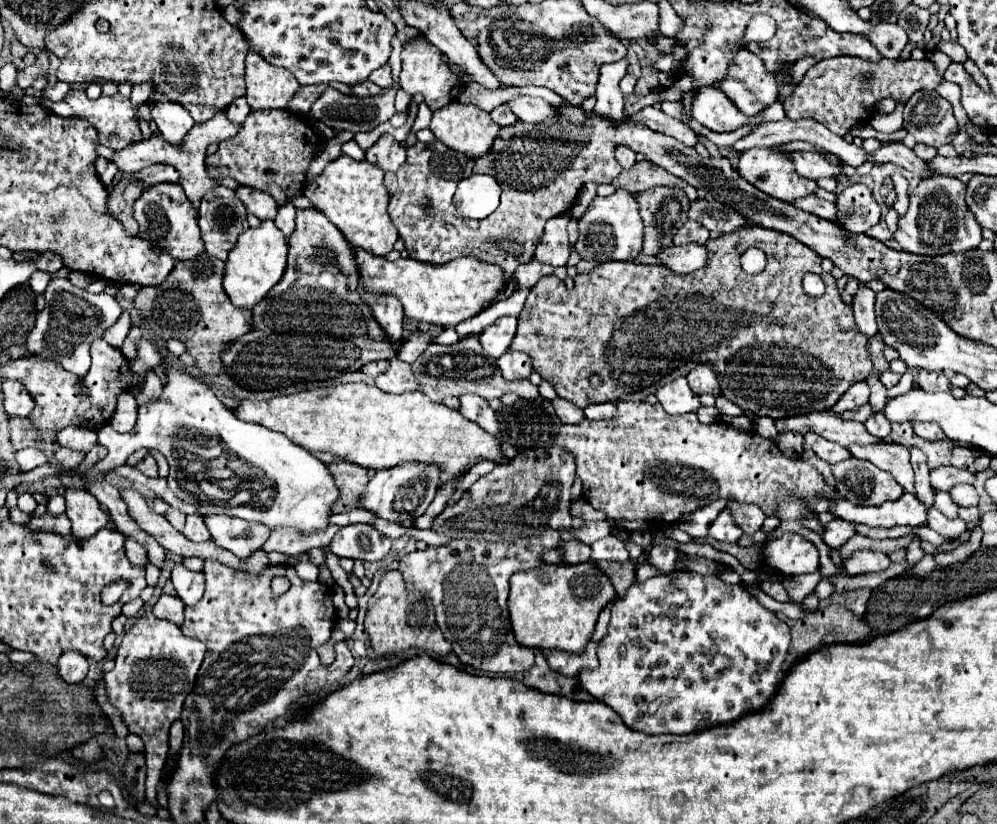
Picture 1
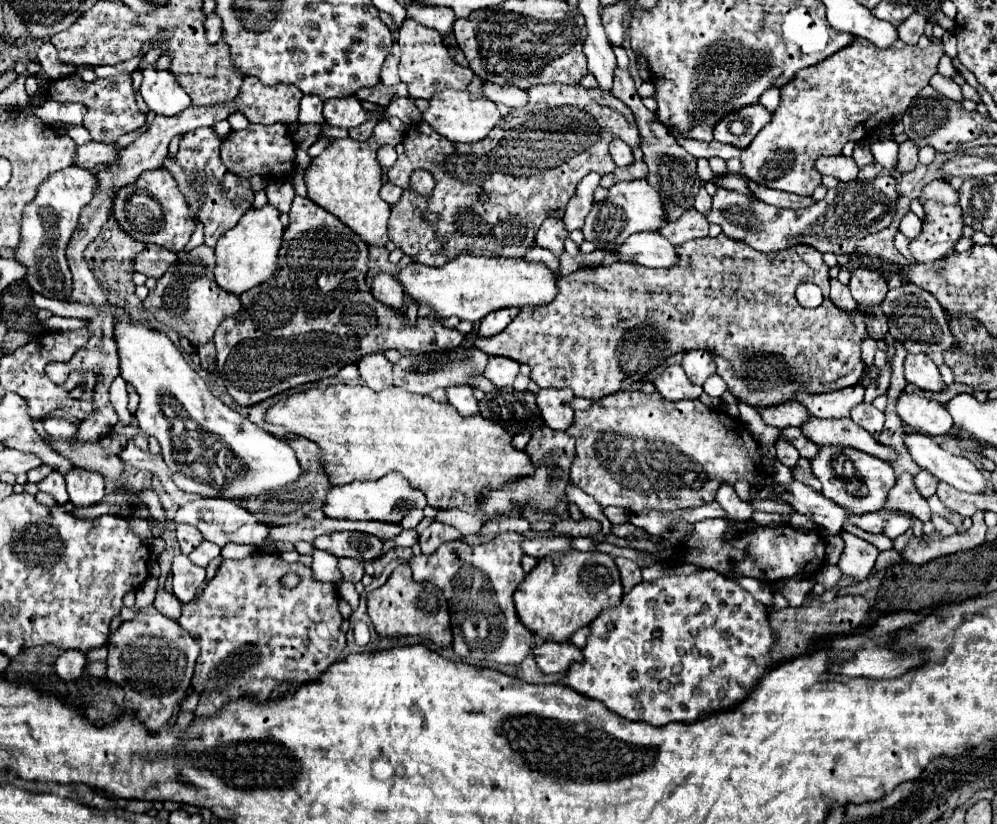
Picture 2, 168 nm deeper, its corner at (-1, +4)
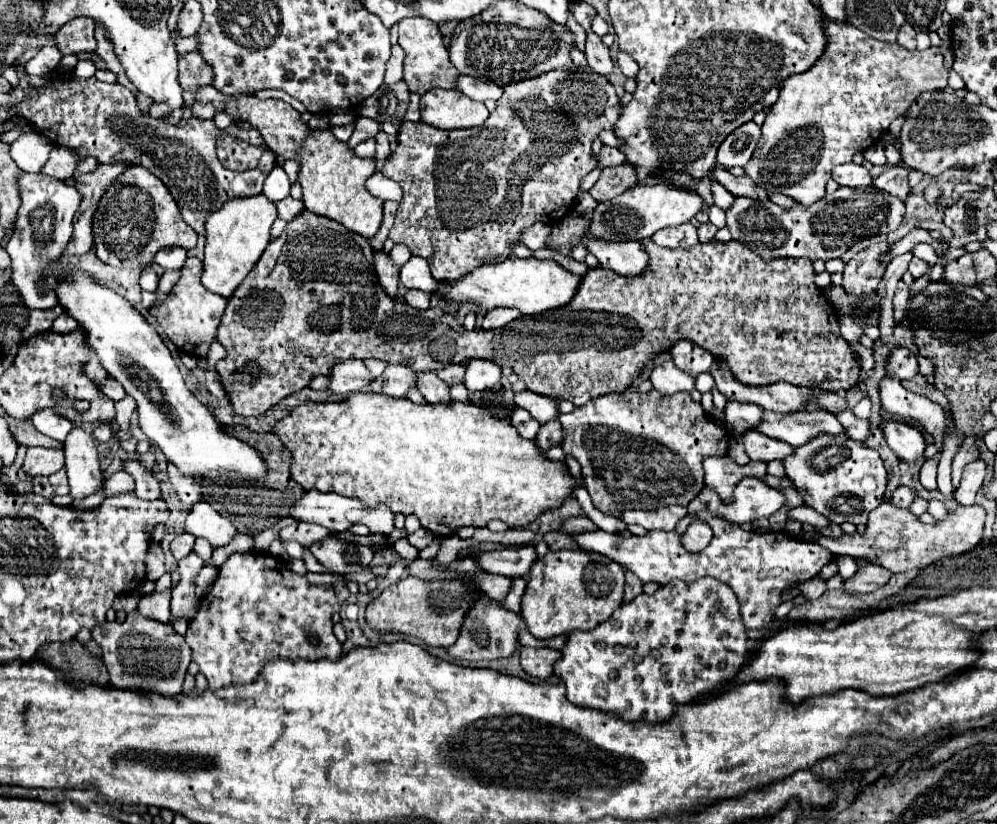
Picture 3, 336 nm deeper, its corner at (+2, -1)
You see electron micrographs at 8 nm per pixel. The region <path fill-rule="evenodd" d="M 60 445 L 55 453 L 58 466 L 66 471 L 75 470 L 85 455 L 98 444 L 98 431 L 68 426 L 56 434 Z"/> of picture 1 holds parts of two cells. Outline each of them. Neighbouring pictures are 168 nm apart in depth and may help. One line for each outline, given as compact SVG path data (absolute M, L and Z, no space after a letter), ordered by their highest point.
M68 426L56 435L56 442L60 447L84 452L85 454L92 451L92 448L98 444L98 431L87 428Z
M58 447L55 459L58 462L58 466L63 467L66 471L70 471L77 469L79 463L85 459L85 455L84 452L76 452L76 450Z

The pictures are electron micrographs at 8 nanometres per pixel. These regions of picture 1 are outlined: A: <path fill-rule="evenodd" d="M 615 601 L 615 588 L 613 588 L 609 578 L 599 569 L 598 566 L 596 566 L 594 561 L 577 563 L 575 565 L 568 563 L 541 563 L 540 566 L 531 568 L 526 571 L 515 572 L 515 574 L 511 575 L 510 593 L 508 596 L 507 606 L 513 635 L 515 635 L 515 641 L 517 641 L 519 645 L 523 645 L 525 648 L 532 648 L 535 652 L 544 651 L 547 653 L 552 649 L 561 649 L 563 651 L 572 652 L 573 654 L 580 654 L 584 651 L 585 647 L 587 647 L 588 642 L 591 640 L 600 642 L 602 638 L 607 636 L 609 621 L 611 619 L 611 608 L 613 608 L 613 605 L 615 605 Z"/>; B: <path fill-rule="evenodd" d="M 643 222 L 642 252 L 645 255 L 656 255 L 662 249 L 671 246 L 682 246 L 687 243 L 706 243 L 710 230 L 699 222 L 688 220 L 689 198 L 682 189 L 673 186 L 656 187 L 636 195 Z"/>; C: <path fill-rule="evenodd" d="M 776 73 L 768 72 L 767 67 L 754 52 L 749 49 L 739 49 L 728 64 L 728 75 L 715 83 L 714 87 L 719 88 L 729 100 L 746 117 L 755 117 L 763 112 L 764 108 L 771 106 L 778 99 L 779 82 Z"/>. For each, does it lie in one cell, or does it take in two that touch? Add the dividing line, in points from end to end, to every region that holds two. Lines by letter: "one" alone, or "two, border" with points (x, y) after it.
A: two, border (615, 599), (599, 612), (591, 634), (592, 639)
B: two, border (688, 220), (674, 232), (671, 239), (674, 245)
C: one

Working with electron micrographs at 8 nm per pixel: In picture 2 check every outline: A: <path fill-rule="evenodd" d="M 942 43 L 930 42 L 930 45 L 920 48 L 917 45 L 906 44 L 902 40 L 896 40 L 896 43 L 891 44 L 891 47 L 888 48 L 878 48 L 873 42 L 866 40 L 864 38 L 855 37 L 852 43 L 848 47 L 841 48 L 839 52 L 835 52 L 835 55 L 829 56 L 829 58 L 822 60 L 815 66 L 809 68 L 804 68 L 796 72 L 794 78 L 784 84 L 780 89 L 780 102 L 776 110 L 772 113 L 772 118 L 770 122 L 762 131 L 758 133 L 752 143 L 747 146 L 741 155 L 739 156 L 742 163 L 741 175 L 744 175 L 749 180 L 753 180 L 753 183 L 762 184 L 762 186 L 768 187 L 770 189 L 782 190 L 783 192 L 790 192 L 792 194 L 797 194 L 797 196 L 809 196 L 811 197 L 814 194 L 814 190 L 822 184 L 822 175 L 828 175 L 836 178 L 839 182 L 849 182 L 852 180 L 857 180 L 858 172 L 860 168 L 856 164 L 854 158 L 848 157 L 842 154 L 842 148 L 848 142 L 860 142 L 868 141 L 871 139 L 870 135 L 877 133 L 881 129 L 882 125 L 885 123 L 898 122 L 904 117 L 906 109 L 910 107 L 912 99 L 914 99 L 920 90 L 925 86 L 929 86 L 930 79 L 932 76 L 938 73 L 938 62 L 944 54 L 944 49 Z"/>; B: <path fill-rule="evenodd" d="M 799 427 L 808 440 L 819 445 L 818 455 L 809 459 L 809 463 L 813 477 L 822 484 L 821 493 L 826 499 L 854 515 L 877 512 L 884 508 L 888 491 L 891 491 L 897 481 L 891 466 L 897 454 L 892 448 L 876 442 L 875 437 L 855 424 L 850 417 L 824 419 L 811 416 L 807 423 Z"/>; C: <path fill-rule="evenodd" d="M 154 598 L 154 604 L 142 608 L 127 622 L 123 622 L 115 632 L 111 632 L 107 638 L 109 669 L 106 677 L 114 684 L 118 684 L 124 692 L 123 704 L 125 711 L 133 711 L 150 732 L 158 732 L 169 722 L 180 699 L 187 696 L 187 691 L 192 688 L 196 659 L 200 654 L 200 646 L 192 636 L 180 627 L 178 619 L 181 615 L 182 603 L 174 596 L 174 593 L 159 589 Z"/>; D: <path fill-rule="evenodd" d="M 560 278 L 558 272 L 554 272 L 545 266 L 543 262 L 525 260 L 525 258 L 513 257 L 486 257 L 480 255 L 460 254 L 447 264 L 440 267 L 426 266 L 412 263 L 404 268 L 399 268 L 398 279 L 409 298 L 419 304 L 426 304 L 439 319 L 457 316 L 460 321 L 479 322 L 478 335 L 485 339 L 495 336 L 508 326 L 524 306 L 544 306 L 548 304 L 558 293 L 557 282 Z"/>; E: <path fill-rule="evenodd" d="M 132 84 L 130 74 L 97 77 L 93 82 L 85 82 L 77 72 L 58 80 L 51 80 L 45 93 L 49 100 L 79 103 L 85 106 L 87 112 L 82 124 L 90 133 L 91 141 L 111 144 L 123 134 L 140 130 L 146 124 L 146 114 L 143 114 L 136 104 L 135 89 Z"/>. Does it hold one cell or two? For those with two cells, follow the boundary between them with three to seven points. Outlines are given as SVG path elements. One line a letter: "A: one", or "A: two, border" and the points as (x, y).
A: two, border (841, 154), (822, 154), (815, 160), (815, 168), (822, 174)
B: two, border (819, 446), (834, 444), (837, 446), (856, 447), (890, 463)
C: two, border (153, 604), (161, 613), (176, 621)
D: two, border (520, 308), (509, 306), (496, 309), (488, 313), (479, 322)
E: one

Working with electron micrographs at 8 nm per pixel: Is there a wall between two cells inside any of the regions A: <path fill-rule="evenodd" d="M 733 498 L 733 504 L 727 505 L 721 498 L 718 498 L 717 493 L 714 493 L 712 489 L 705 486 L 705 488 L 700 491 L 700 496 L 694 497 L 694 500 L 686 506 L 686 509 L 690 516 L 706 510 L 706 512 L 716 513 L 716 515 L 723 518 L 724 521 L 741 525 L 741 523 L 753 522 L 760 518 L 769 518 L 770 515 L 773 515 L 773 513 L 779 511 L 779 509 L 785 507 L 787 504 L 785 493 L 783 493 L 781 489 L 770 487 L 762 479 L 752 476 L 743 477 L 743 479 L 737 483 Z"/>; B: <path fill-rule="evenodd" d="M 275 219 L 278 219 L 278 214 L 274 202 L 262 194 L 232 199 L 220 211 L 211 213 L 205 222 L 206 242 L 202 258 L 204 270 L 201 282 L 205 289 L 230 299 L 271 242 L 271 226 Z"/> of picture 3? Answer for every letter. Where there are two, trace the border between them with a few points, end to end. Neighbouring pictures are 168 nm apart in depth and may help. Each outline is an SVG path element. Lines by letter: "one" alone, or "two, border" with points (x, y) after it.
A: one
B: one

